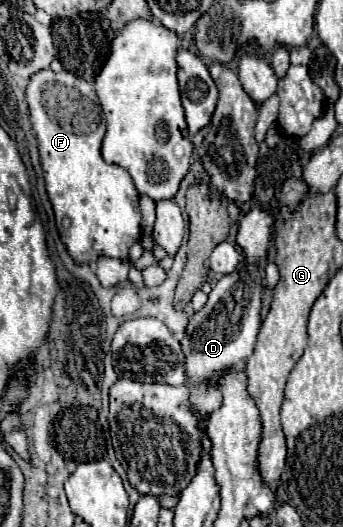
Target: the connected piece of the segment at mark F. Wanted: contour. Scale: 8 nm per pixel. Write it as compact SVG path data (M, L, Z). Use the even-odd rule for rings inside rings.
M52 69L32 75L26 87L26 101L30 107L30 123L38 137L38 151L46 179L46 191L56 213L56 227L76 263L96 263L104 253L108 257L126 259L128 249L140 241L140 207L132 177L120 165L110 165L100 155L100 145L106 133L106 119L92 83L68 73L54 73Z

